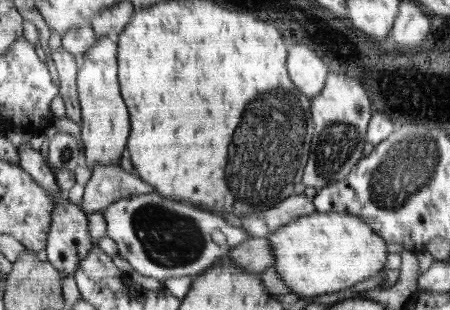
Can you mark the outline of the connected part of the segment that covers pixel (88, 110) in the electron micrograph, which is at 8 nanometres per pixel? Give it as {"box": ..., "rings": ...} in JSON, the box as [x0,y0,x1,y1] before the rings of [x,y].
{"box":[77,36,131,170],"rings":[[[102,36],[84,56],[84,62],[79,64],[77,90],[79,106],[81,107],[81,139],[84,143],[85,162],[92,170],[97,164],[118,165],[124,148],[127,147],[131,134],[131,114],[123,100],[119,86],[119,46],[110,37]]]}

